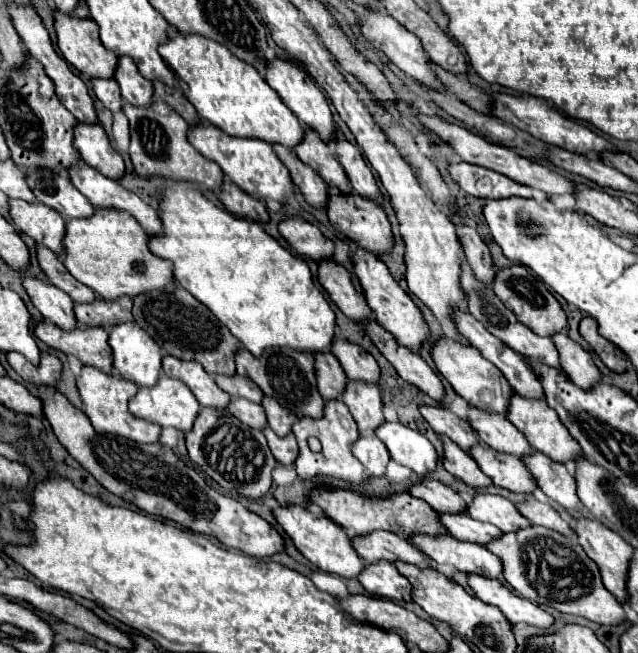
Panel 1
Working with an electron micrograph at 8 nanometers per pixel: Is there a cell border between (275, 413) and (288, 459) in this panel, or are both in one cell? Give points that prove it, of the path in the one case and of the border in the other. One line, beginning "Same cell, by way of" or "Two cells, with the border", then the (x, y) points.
Two cells, with the border (268, 426), (279, 437), (284, 437), (292, 434)

